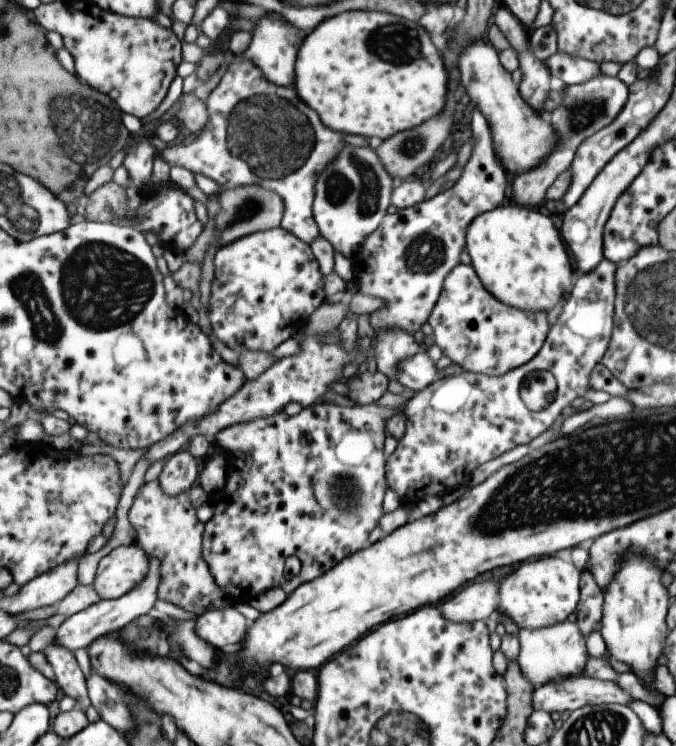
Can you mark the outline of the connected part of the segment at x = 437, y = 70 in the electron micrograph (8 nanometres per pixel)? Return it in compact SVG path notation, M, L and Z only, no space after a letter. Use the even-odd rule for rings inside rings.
M345 11L324 19L306 33L293 64L292 87L325 128L340 134L385 140L435 116L443 108L445 82L448 74L442 55L418 21L383 11Z

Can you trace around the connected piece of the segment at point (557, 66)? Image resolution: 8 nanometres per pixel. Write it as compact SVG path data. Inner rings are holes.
M556 52L550 56L545 63L548 73L553 78L559 78L565 85L576 85L580 82L587 82L589 78L600 73L596 62L559 54Z

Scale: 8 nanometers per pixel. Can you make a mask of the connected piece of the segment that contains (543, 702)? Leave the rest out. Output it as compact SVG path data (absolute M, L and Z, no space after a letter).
M577 677L548 682L531 692L532 710L550 714L571 712L582 706L619 703L627 705L632 698L614 681L602 681L591 677Z

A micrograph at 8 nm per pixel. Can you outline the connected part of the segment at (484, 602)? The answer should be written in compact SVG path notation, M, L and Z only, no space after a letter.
M495 580L471 581L461 592L453 594L439 606L439 612L453 624L483 621L497 608Z

